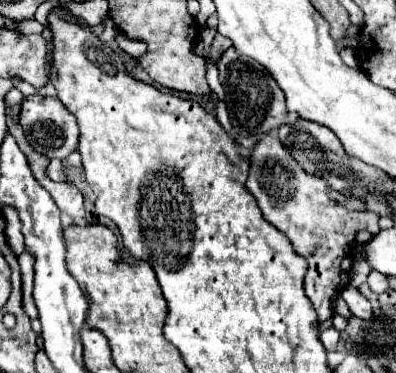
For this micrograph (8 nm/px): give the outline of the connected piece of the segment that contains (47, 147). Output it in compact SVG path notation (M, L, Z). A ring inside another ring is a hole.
M29 95L21 103L21 113L19 113L19 123L25 131L25 137L29 145L49 157L49 159L65 159L69 153L77 149L79 143L79 127L73 115L63 107L63 103L57 97L41 97L41 95ZM29 111L29 113L27 113Z

